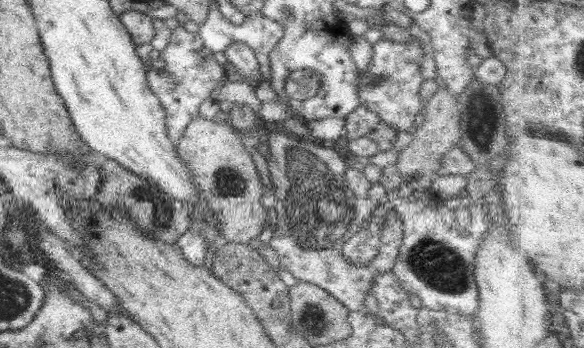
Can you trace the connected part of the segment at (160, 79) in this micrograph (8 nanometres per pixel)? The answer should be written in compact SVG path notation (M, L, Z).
M184 26L176 27L171 31L170 41L159 54L166 64L163 69L164 73L155 73L149 70L147 74L148 87L160 100L166 113L165 122L170 141L175 144L179 141L186 126L199 116L199 105L205 99L218 102L230 101L233 106L236 104L246 107L249 112L254 112L259 118L261 103L251 85L242 80L228 80L228 76L224 72L224 65L218 64L210 49L204 47L197 33L188 33Z

